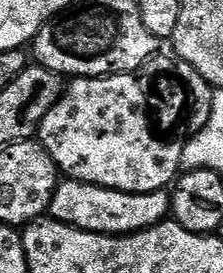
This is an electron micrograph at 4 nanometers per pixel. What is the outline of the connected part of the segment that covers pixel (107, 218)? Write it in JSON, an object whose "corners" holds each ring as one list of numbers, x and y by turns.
{"corners":[[66,178,59,183,58,189,52,194,48,216,49,219,58,220,61,224,79,228,81,232,102,232,106,236,127,236,133,232,143,232,162,223,171,215,171,212,172,196,166,190,160,192,121,192]]}

